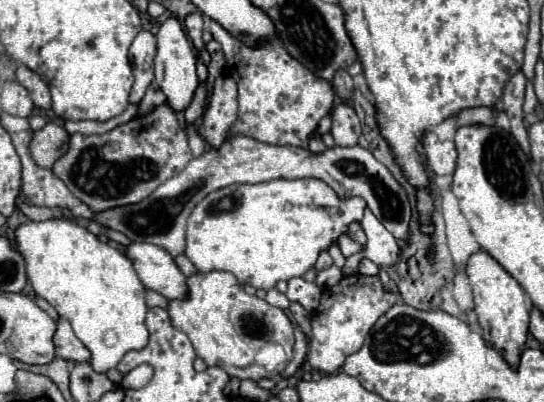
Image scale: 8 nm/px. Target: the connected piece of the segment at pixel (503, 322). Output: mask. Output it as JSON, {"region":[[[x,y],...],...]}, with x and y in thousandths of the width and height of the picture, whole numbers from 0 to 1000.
{"region":[[[879,624],[864,634],[857,654],[857,684],[864,694],[864,714],[871,729],[871,774],[879,784],[886,838],[897,848],[897,858],[919,868],[926,878],[926,893],[938,908],[952,908],[956,893],[956,863],[963,863],[971,838],[971,739],[963,719],[952,709],[952,699],[893,624]]]}

